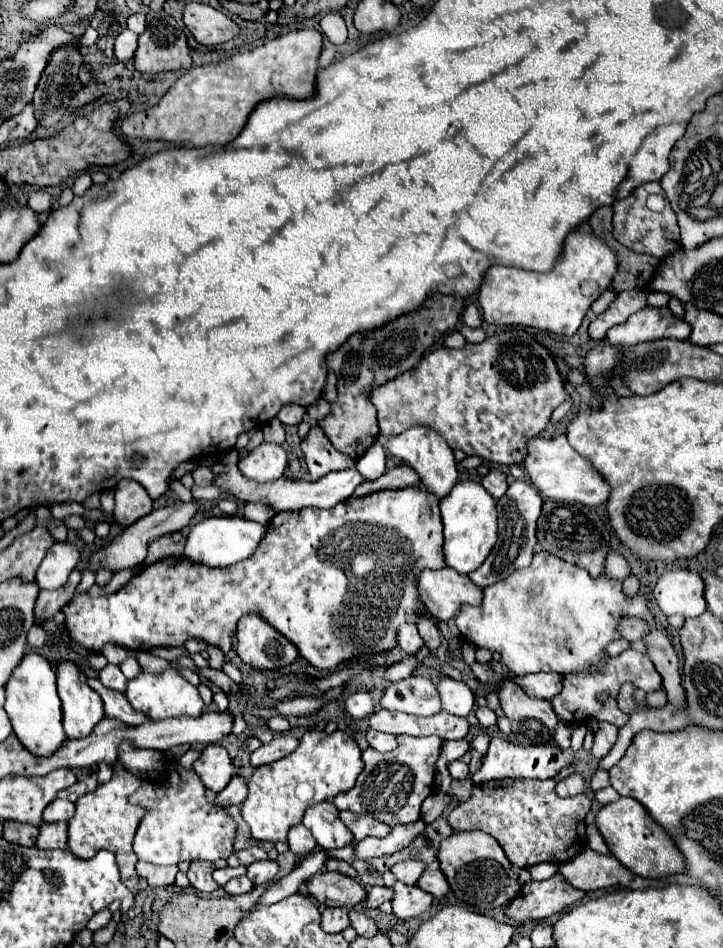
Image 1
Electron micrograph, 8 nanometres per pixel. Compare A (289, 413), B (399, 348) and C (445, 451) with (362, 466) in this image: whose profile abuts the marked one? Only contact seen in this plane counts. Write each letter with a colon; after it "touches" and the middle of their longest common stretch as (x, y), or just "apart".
A: apart
B: touches (366, 449)
C: touches (383, 447)

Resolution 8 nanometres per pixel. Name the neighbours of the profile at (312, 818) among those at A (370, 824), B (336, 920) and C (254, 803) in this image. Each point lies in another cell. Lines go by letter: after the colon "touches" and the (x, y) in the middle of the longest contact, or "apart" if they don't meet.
A: touches (346, 826)
B: apart
C: touches (313, 804)

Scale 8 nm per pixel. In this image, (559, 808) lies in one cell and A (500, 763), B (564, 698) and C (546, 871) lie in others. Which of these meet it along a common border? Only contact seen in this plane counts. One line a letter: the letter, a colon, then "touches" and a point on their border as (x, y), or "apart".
A: touches (523, 778)
B: apart
C: touches (542, 863)

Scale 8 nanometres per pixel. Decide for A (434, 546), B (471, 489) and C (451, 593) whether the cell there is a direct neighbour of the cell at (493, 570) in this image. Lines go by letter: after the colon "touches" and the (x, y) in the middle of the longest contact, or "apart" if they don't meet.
A: apart
B: touches (494, 543)
C: touches (474, 583)

